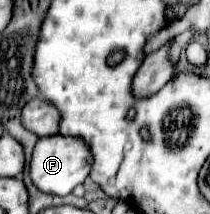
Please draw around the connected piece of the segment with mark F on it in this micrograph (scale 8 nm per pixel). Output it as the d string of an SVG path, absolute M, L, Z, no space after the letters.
M61 135L41 137L33 149L29 163L29 177L33 185L43 193L53 195L69 195L77 185L85 181L89 171L91 171L91 153L87 145L77 137L61 137Z

